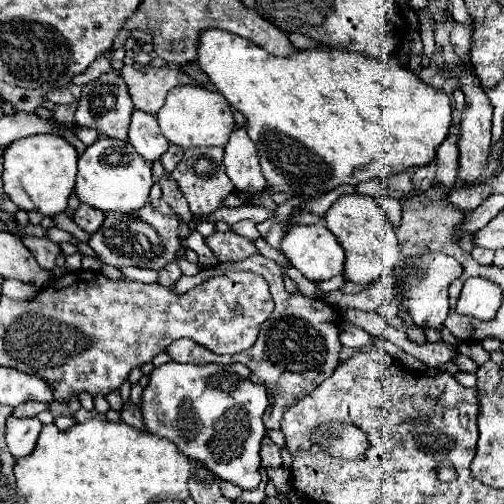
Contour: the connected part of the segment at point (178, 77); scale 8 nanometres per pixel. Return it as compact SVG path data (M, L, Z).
M141 64L123 66L119 70L121 78L127 84L127 92L137 110L157 114L165 102L167 92L177 84L191 84L193 80L181 72L179 66L151 68Z

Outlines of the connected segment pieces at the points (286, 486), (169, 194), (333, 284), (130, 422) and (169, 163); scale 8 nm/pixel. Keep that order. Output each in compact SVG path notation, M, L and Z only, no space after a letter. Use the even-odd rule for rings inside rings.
M284 467L267 468L269 478L273 482L277 491L281 494L288 493L292 488L291 472Z
M161 176L159 178L159 186L163 190L163 200L175 210L175 214L185 222L189 224L193 220L193 214L189 212L189 204L185 202L185 196L181 194L177 182L171 178L171 176Z
M338 275L329 280L318 283L318 287L322 293L329 293L340 289L343 282L344 282L343 275Z
M137 406L123 408L123 410L121 410L121 420L123 420L127 426L133 426L133 428L145 430L145 426L143 426L143 416L141 416L141 410L139 410Z
M169 144L167 152L161 156L163 168L165 168L167 172L173 172L173 168L177 166L177 162L179 162L181 158L183 158L183 148L181 148L181 146L173 146L173 144Z

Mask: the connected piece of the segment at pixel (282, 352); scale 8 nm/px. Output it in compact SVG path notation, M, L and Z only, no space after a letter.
M261 254L249 256L249 258L239 260L239 262L219 264L219 266L207 268L201 274L195 276L181 276L175 282L175 292L191 290L211 276L219 276L227 270L241 270L241 268L261 274L269 284L269 290L271 290L271 296L273 296L273 302L275 302L275 310L273 310L271 318L261 326L261 334L259 334L257 342L253 344L253 348L239 352L239 354L233 354L233 356L221 356L221 354L209 352L205 346L189 340L189 338L179 338L173 344L169 344L165 352L171 356L173 362L191 362L191 364L241 362L241 364L245 364L253 372L253 376L259 382L263 382L269 390L271 408L263 416L265 428L279 428L283 414L297 400L301 400L305 394L309 394L313 388L317 388L325 378L329 378L333 374L333 370L337 368L337 354L341 350L339 328L337 328L339 326L339 314L331 304L315 302L313 298L307 298L307 296L301 296L301 294L287 294L285 286L283 286L281 268L277 264L273 264L273 260L269 260Z

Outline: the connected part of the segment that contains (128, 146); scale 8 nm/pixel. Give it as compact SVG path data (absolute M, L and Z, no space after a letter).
M101 136L93 146L89 146L79 156L75 194L83 204L89 204L95 210L101 210L105 214L137 212L147 204L151 186L153 186L151 166L137 154L131 142Z

